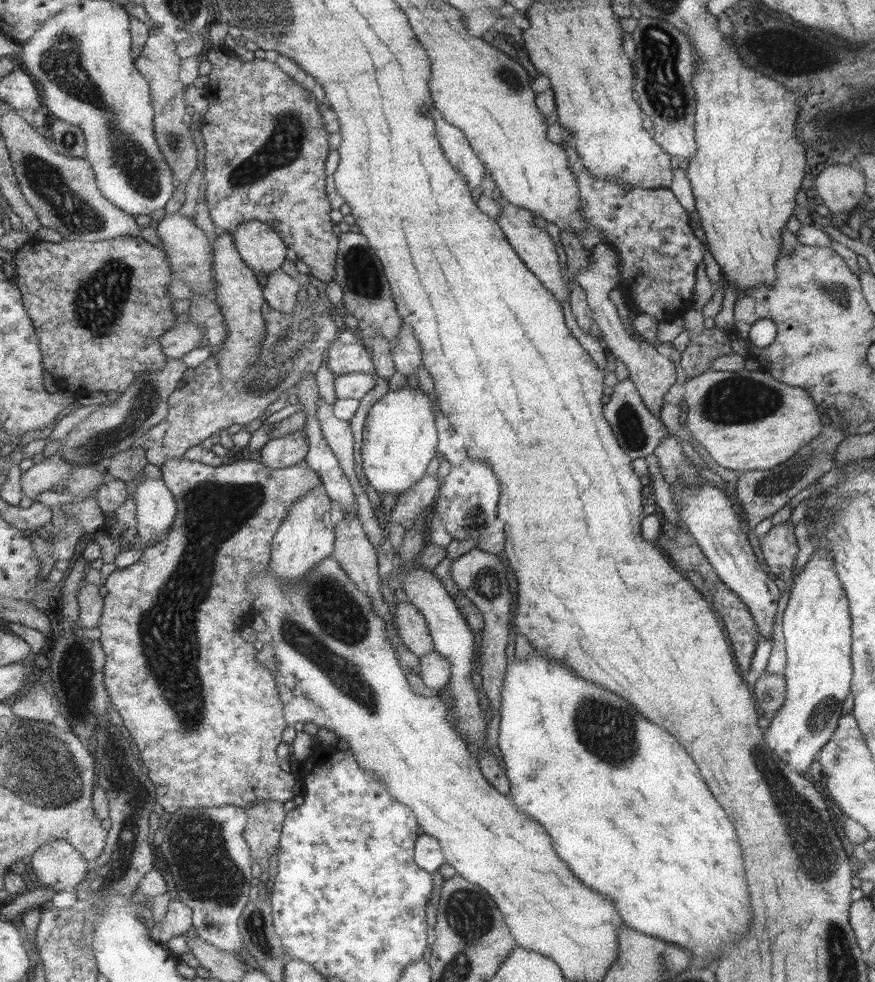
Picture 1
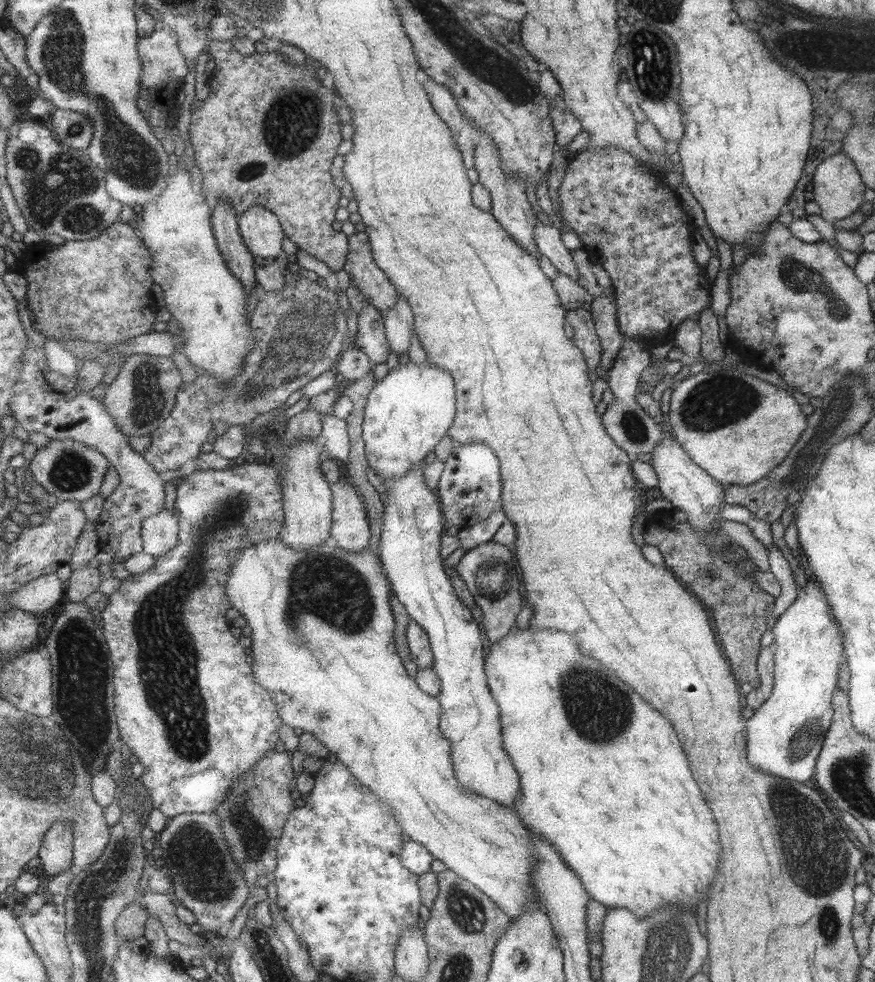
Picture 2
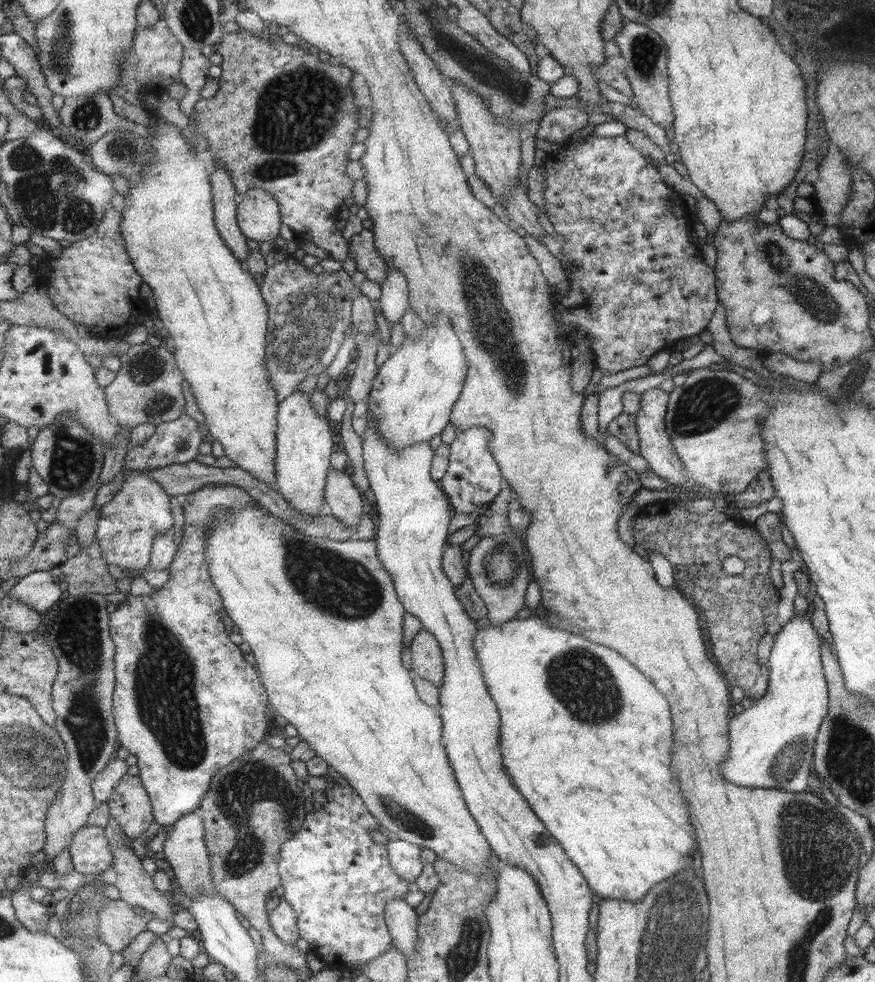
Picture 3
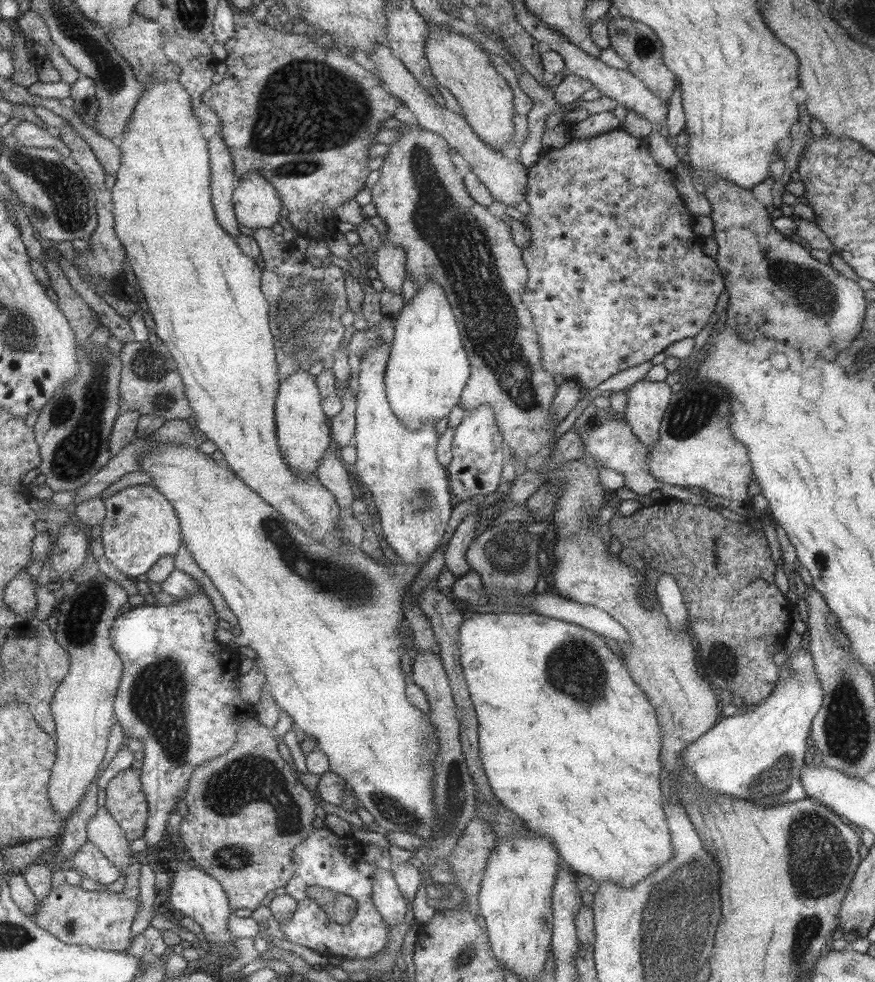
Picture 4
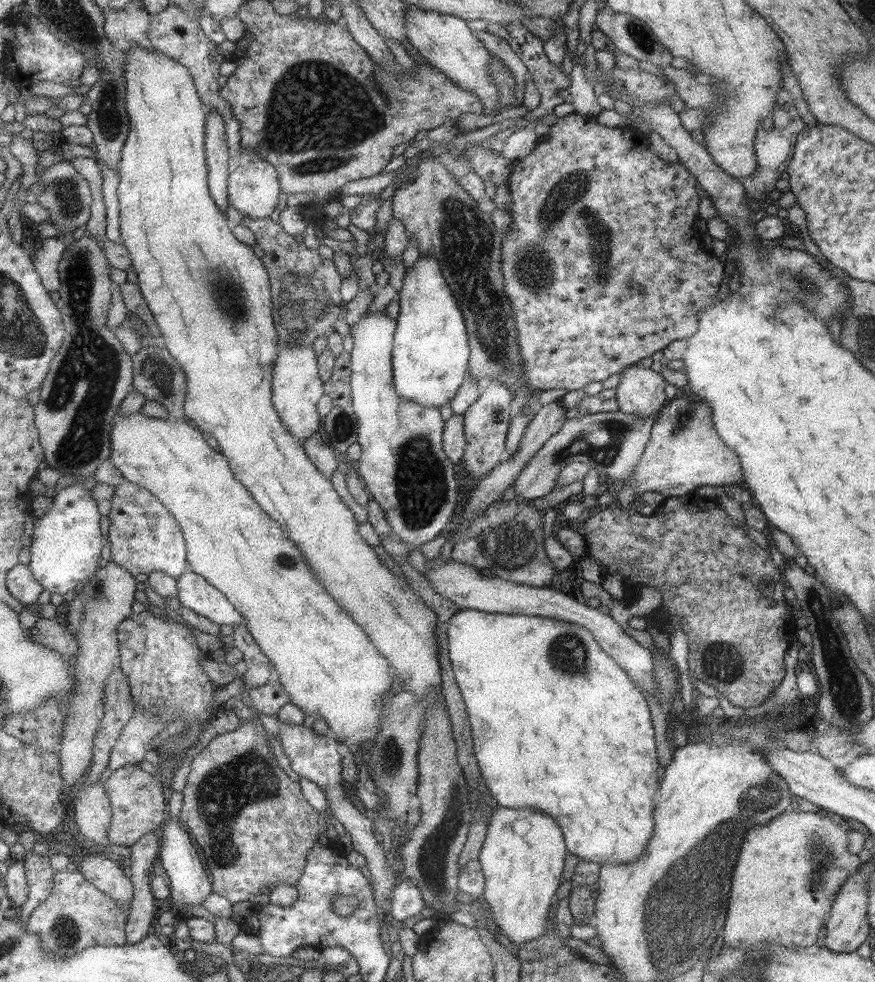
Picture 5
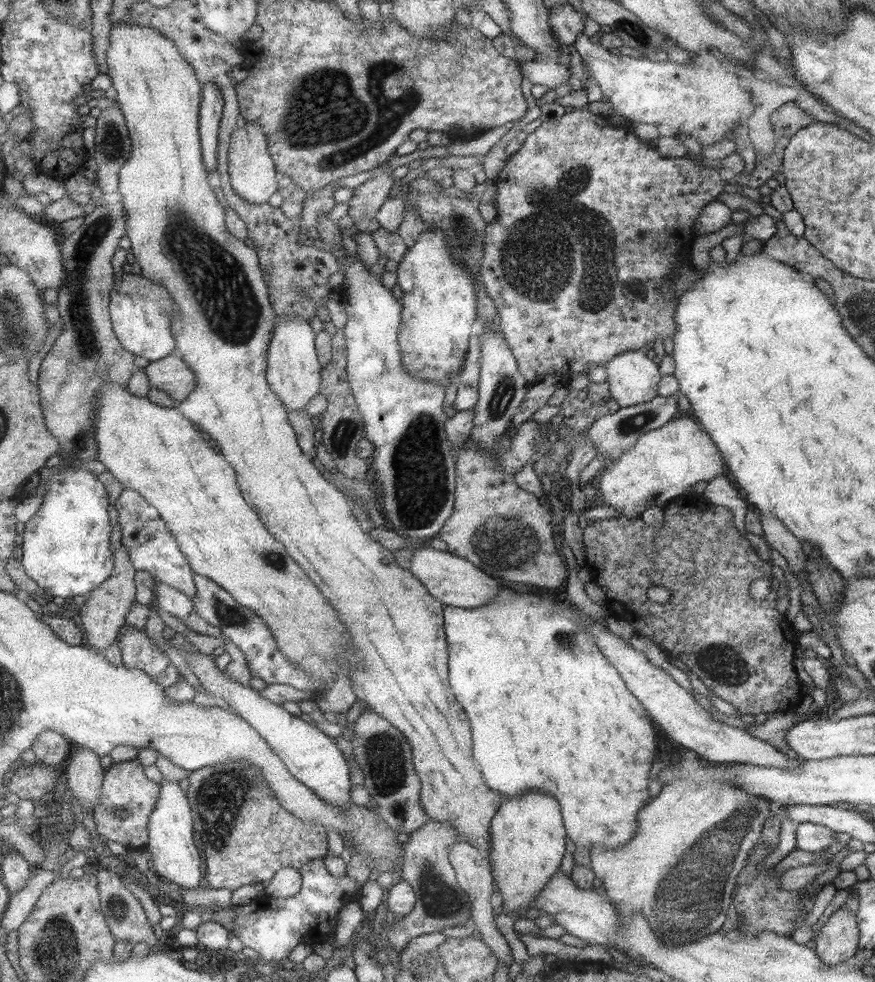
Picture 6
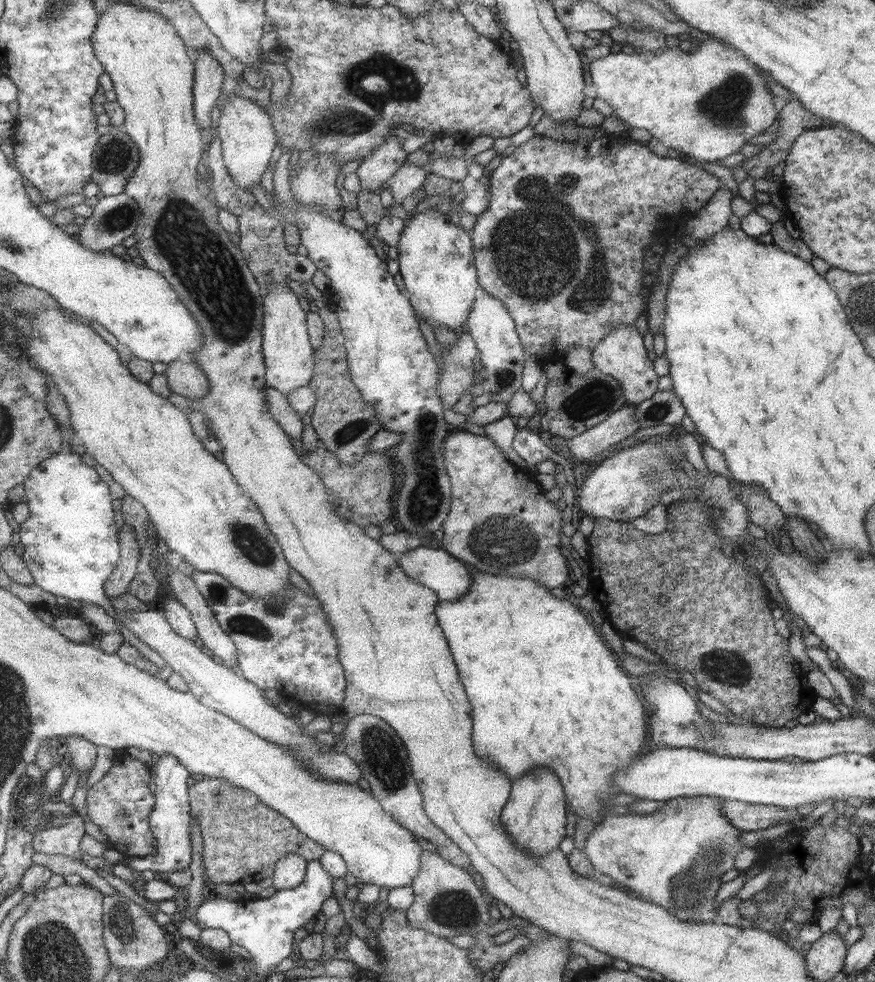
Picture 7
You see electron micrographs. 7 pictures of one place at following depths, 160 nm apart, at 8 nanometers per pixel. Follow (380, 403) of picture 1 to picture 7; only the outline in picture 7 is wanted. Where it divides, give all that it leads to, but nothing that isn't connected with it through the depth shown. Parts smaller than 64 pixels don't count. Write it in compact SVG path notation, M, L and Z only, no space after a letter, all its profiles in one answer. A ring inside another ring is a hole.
M435 207L413 215L403 227L398 250L398 273L409 293L419 320L433 328L445 326L454 332L468 320L477 290L477 274L471 256L471 235L459 225L447 224Z

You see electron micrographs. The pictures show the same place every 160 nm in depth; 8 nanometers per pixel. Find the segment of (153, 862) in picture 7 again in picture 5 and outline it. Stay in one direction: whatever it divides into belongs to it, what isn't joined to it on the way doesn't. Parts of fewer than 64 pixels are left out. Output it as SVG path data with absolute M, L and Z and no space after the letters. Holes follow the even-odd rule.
M167 816L162 827L163 843L160 858L172 890L173 905L177 908L185 906L185 904L204 906L205 901L214 893L214 884L205 861L193 844L191 836L185 828L177 825L177 821L173 821L170 816Z

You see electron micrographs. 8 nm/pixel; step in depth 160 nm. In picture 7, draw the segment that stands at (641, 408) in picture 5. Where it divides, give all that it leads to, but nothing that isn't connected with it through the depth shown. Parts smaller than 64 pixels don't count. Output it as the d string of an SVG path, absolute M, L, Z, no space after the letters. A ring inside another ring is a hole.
M618 324L591 352L594 368L616 379L626 404L639 404L657 390L657 376L653 372L653 362L647 358L647 352L643 348L643 338L637 333L635 326Z

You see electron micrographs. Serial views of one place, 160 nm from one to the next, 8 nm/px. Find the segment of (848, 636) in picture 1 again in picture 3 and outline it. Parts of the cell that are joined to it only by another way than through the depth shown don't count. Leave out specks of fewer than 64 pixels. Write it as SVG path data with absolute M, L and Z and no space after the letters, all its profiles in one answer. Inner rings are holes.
M791 615L789 620L772 635L769 665L769 684L761 698L753 706L734 715L728 725L730 752L720 764L720 773L732 783L745 788L767 788L801 792L807 784L813 746L820 725L828 714L828 687L824 678L823 663L819 660L819 634L813 630L809 616Z

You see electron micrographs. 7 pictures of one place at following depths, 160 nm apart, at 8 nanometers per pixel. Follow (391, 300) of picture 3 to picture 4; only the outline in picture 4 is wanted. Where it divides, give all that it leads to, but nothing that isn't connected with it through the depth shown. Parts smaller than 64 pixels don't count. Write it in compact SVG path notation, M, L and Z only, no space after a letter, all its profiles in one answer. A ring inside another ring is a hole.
M383 242L371 258L383 289L400 294L403 277L406 276L403 249L396 244Z

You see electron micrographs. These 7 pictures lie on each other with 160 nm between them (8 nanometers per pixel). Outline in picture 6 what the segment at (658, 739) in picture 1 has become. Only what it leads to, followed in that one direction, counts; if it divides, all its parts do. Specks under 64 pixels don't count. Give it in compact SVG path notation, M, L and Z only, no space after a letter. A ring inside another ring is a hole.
M501 590L497 593L496 601L481 608L461 609L455 606L443 606L444 635L448 646L448 682L456 701L464 709L471 727L472 758L483 775L484 782L490 790L504 798L519 797L525 793L543 793L553 796L560 806L563 815L564 829L575 846L590 850L594 846L604 848L620 848L628 844L638 828L638 813L645 804L649 770L655 754L655 732L643 705L633 696L632 691L624 685L617 670L601 655L600 648L593 642L591 634L579 621L579 614L571 610L571 606L552 603L550 600L537 600L537 596L517 594L513 590Z

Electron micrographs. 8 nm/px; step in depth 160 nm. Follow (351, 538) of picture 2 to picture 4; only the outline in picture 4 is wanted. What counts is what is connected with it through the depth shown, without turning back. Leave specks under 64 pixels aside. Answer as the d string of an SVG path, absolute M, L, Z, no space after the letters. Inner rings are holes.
M336 448L326 450L318 462L316 479L333 495L340 511L349 511L354 501L349 478L351 470L338 457Z

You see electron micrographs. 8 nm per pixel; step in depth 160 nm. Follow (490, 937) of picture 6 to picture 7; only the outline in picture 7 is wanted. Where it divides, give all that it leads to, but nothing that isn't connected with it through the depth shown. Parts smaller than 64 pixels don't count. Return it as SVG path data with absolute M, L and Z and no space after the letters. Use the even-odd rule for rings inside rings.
M358 714L346 720L343 733L340 735L345 739L344 753L353 763L358 764L361 771L360 777L369 783L369 794L373 796L373 799L377 799L384 811L391 814L391 817L400 823L400 826L415 837L429 840L431 844L435 845L438 854L453 866L477 876L467 855L450 838L447 838L445 833L425 814L420 788L416 779L413 778L408 762L408 751L405 750L404 743L401 742L396 731L384 719Z

